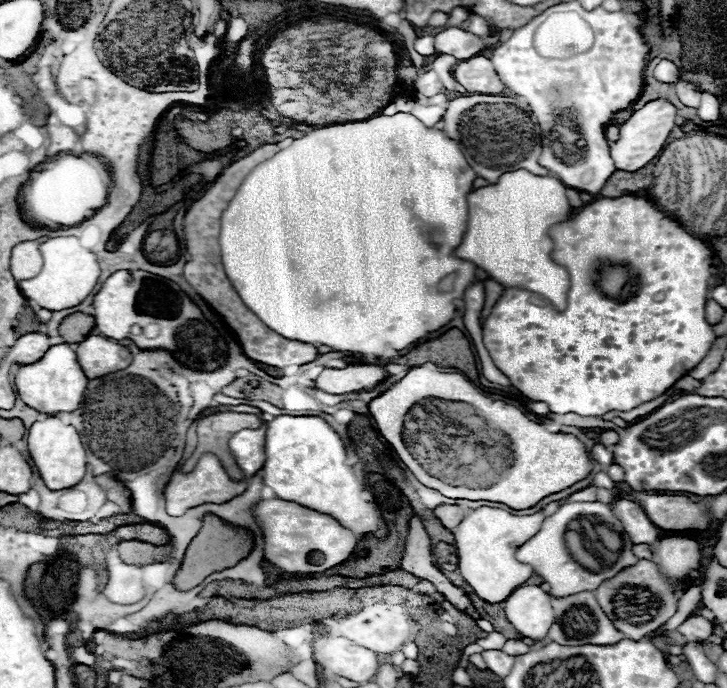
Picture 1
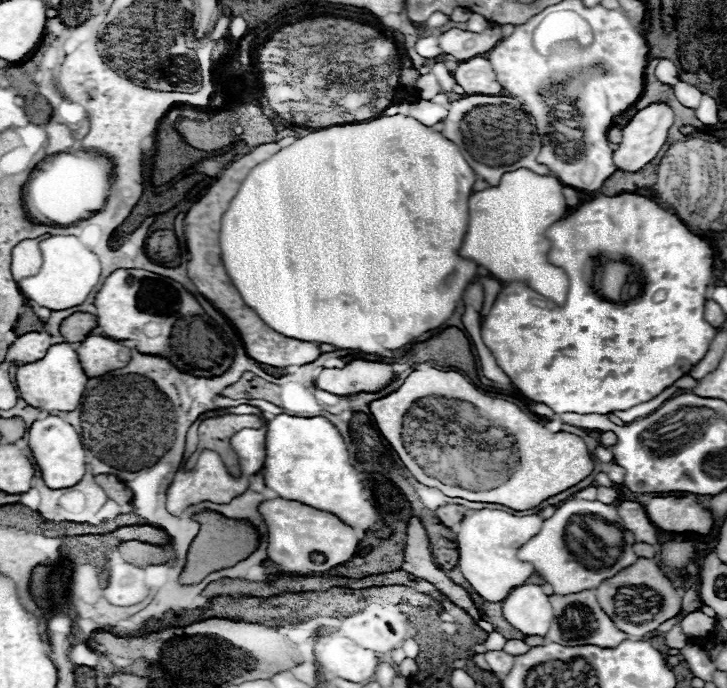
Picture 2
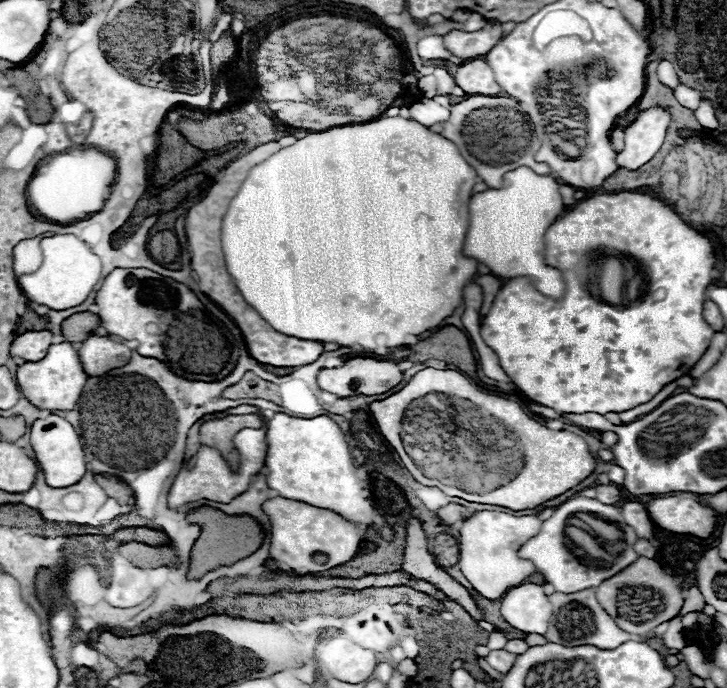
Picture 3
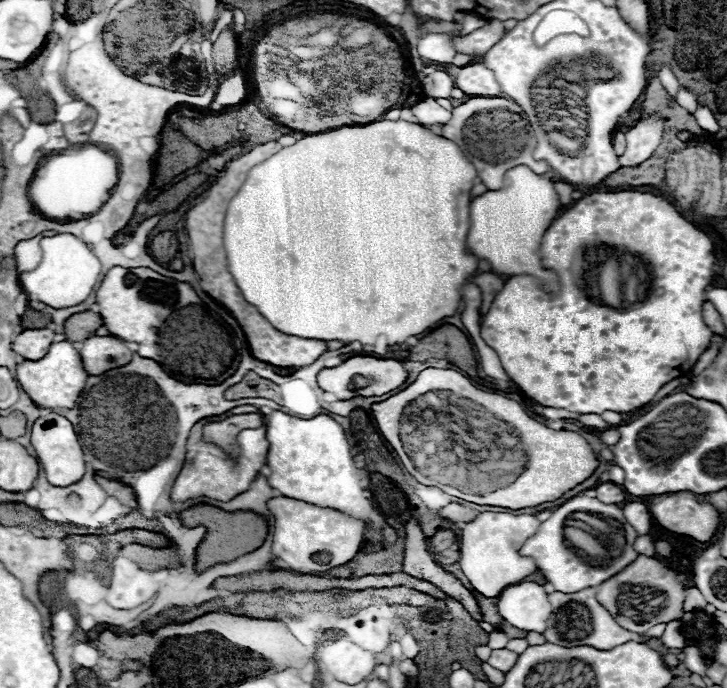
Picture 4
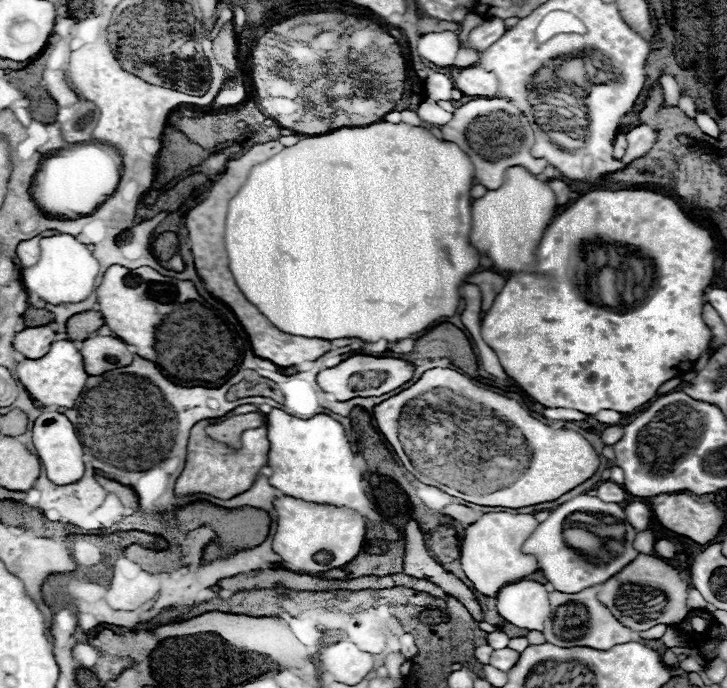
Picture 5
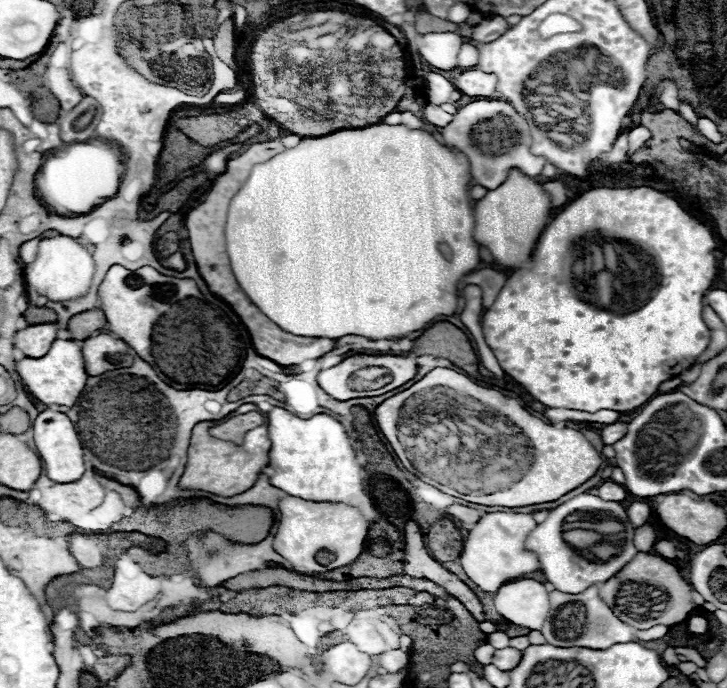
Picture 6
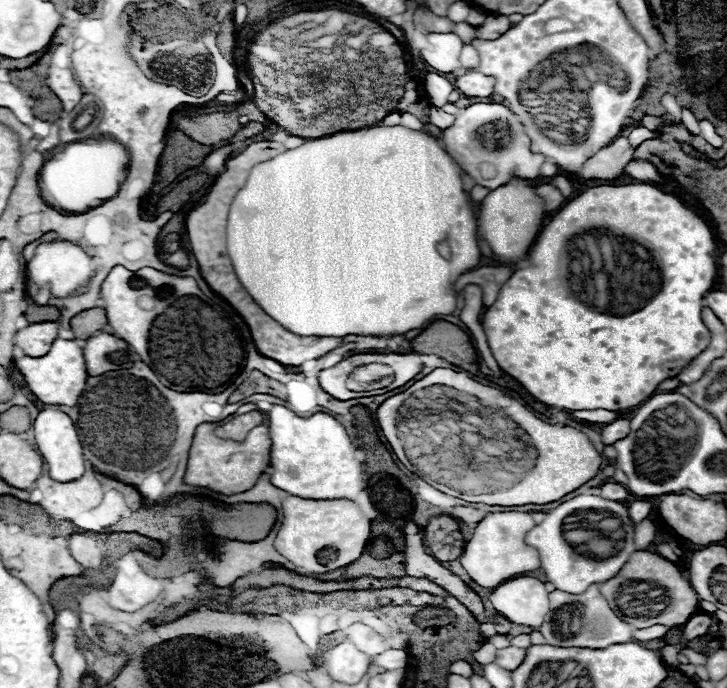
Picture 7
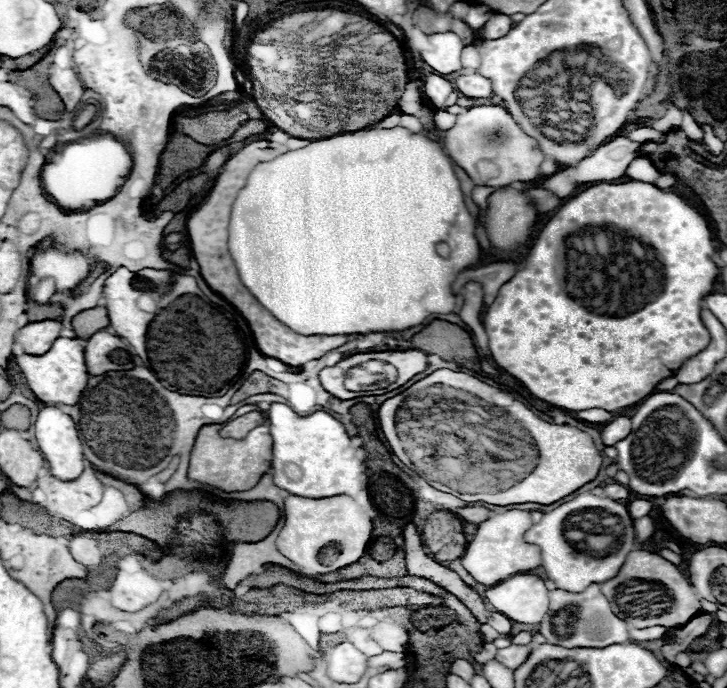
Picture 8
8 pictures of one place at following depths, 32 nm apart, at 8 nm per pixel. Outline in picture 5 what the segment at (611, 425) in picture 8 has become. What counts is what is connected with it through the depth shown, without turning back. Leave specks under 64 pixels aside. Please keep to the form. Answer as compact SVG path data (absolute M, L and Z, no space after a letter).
M608 426L606 430L602 430L600 438L602 438L602 442L608 444L608 446L616 444L616 442L622 438L622 426Z

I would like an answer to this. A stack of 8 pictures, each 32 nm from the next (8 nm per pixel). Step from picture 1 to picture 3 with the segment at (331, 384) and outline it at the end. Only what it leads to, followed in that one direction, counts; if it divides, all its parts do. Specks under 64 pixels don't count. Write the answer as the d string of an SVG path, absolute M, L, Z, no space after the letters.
M352 358L340 368L324 368L318 374L318 388L348 398L356 394L382 394L402 380L396 362Z

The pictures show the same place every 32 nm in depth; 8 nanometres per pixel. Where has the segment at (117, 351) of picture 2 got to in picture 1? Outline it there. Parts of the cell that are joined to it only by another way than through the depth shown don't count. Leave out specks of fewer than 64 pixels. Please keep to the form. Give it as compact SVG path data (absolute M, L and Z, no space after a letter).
M92 334L78 344L76 356L88 380L124 370L132 364L132 354L126 346L120 346L116 340L104 336L92 336Z

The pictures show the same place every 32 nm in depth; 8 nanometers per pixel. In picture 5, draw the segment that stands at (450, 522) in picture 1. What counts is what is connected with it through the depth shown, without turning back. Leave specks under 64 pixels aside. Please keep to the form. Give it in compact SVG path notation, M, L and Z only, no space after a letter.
M448 504L446 508L440 510L440 514L442 514L442 516L450 516L452 520L460 522L462 526L472 524L472 522L478 520L478 516L480 516L480 512L476 512L476 510L468 508L468 506L462 506L462 504Z

